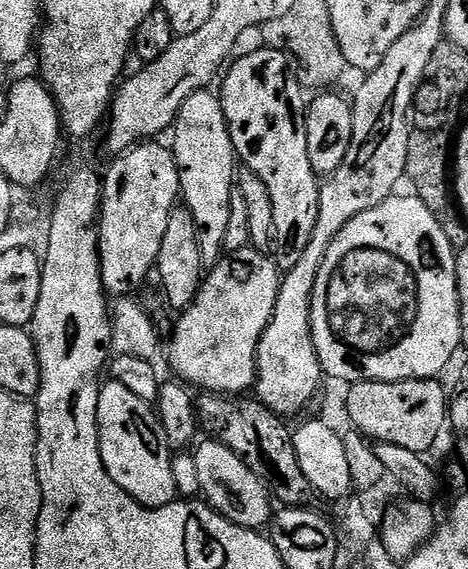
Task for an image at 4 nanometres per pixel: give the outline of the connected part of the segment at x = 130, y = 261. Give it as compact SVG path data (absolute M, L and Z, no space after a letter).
M141 142L117 155L116 160L102 176L102 195L100 198L100 269L105 293L116 298L124 298L147 278L153 275L156 260L162 249L171 216L181 199L180 167L176 164L175 154L171 147L156 144L160 142Z

